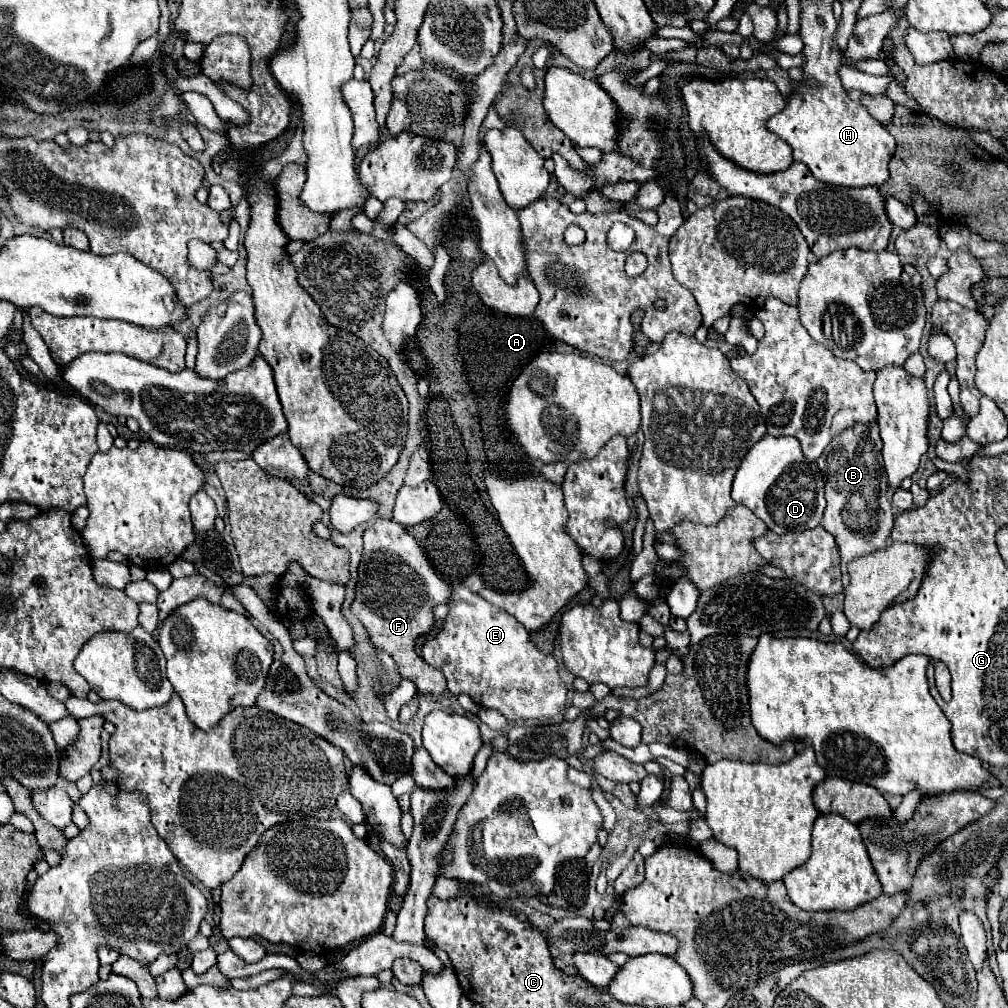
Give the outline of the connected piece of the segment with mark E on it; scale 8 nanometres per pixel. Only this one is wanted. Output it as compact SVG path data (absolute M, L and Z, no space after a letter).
M453 588L453 598L449 604L451 612L445 618L443 630L437 634L437 638L427 640L423 646L423 660L445 674L451 694L467 694L473 698L473 702L499 710L511 722L527 718L551 718L565 710L567 686L559 678L557 660L549 654L539 652L535 644L529 644L529 634L521 622L517 622L505 610L489 604L469 588Z

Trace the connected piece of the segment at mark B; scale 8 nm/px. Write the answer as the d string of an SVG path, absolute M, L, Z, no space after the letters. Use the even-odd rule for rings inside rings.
M857 422L851 428L835 434L823 454L815 460L825 480L827 508L823 514L823 528L837 540L841 552L841 568L853 558L883 550L891 542L893 512L887 500L887 476L883 474L879 424Z

